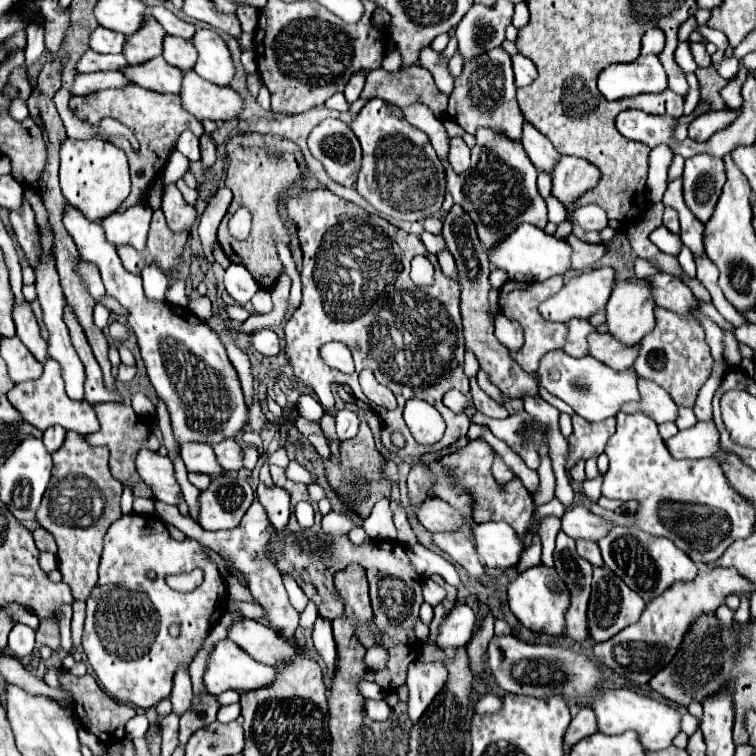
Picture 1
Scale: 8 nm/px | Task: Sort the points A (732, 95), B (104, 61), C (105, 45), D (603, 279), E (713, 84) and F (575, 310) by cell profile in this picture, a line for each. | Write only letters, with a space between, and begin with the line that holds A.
A
B
C
D F
E

